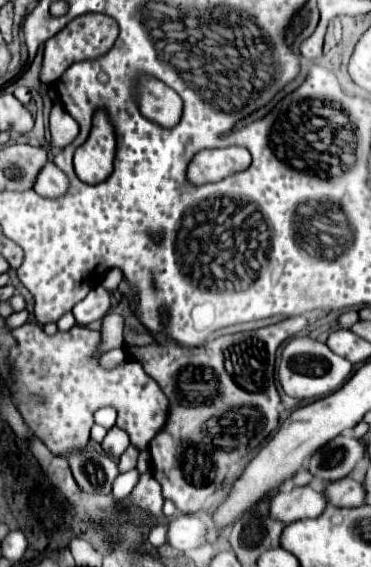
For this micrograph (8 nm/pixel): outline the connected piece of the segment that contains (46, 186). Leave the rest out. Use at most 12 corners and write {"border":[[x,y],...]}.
{"border":[[53,162],[39,172],[35,192],[43,198],[61,198],[69,178]]}

